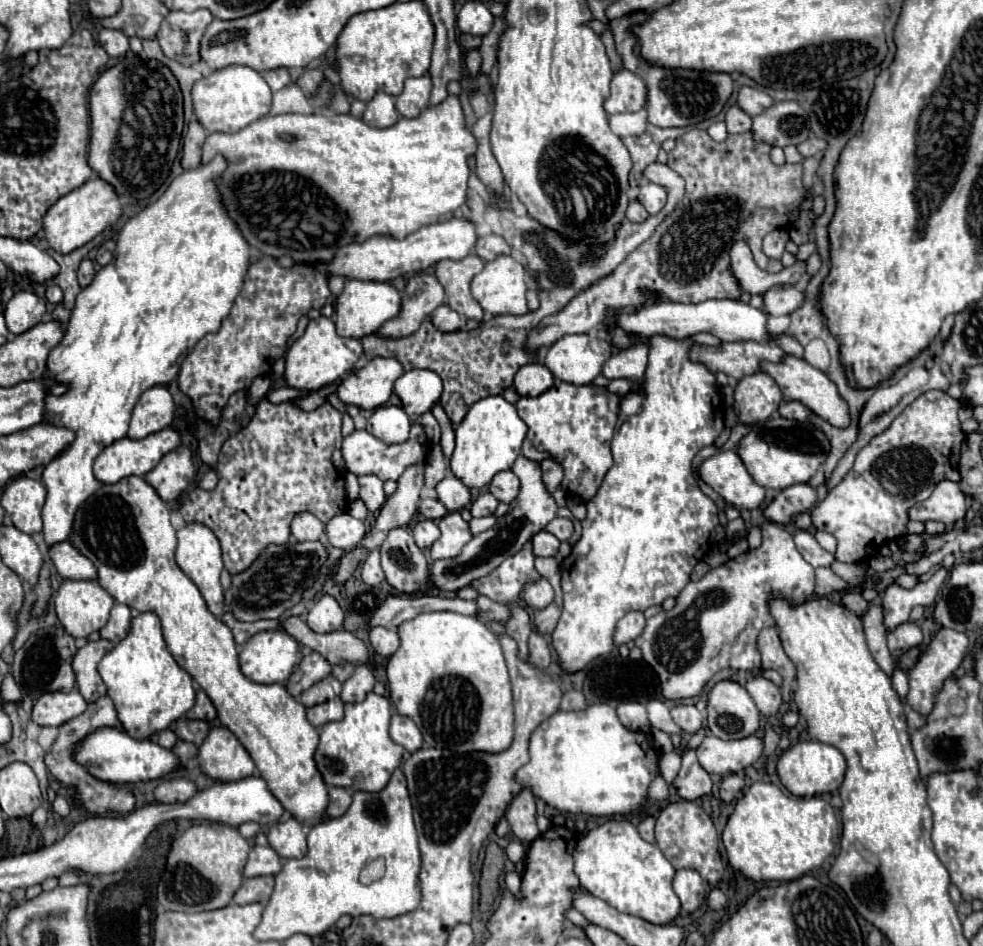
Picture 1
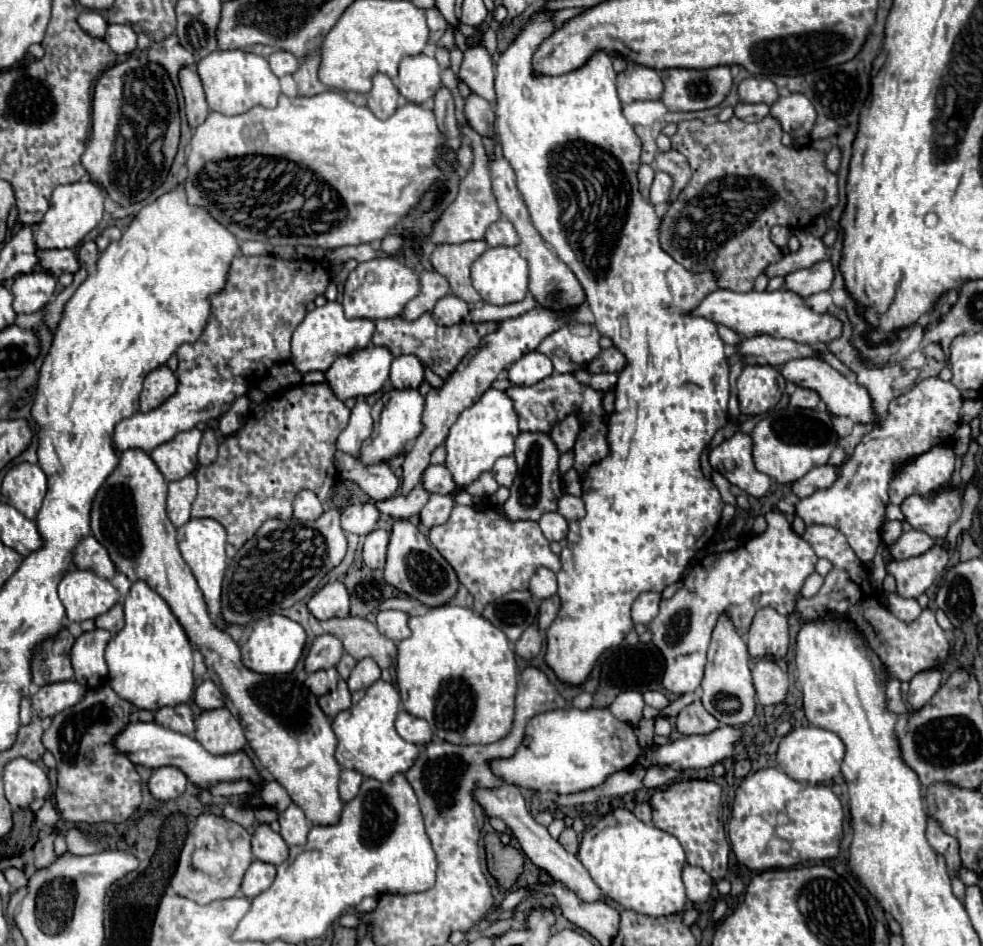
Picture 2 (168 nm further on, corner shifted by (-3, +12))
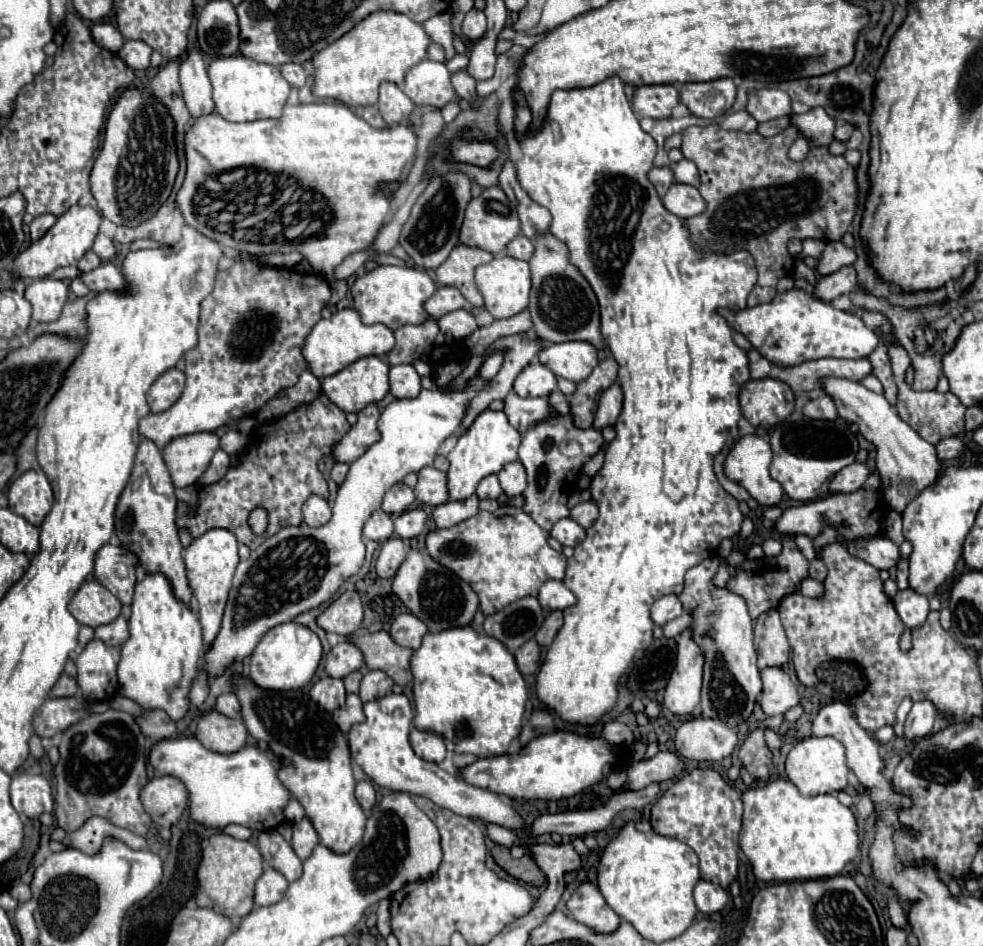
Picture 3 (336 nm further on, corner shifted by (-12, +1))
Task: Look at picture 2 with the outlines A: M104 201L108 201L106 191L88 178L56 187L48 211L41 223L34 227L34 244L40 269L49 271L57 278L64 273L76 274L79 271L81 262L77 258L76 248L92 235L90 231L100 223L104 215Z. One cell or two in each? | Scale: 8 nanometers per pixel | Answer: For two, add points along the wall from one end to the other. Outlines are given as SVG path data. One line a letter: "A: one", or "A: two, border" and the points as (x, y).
A: two, border (75, 249), (50, 248), (37, 250)

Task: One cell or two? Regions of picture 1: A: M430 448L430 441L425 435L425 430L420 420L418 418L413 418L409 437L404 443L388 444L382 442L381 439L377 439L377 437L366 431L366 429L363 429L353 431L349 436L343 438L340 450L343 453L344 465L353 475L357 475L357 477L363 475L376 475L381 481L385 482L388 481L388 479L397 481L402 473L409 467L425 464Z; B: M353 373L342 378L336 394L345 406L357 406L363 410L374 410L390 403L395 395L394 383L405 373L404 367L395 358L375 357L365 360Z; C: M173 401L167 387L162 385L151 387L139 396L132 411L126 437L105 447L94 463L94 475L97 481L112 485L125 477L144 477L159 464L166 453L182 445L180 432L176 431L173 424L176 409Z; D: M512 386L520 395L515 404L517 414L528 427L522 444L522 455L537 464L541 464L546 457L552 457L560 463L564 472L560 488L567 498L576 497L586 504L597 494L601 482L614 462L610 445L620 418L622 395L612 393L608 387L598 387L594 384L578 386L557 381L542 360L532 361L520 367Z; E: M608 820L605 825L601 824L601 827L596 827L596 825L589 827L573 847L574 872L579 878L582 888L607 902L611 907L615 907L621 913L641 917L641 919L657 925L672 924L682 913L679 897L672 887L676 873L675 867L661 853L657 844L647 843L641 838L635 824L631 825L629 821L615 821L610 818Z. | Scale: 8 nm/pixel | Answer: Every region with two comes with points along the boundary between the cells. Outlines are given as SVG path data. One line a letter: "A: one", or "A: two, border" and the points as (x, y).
A: one
B: one
C: two, border (173, 425), (142, 438), (133, 439), (126, 436)
D: two, border (557, 381), (537, 396), (520, 396)
E: one

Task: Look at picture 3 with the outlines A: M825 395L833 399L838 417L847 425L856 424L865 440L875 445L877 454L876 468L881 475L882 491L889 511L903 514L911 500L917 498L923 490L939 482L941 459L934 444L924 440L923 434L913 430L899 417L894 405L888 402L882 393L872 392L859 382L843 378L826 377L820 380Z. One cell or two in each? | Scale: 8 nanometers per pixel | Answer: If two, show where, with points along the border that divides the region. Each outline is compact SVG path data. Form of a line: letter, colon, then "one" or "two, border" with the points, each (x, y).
A: one

